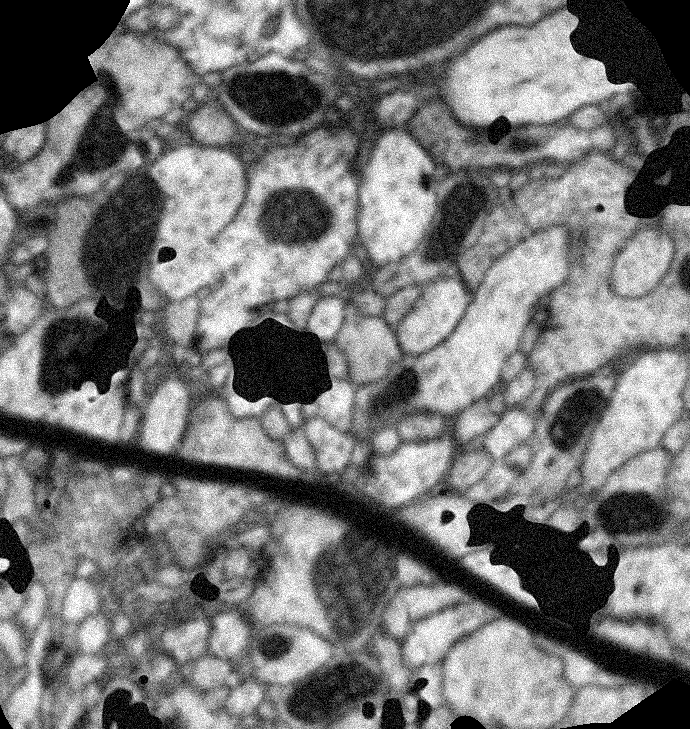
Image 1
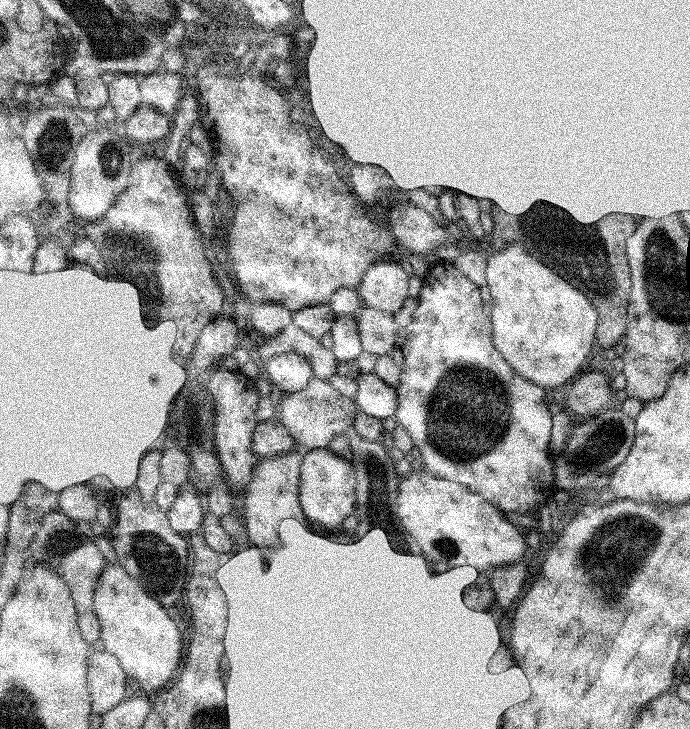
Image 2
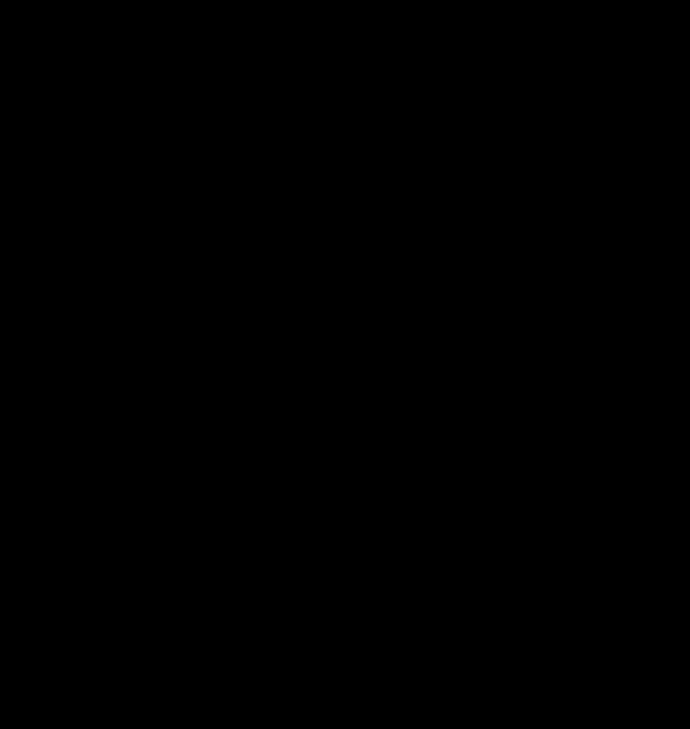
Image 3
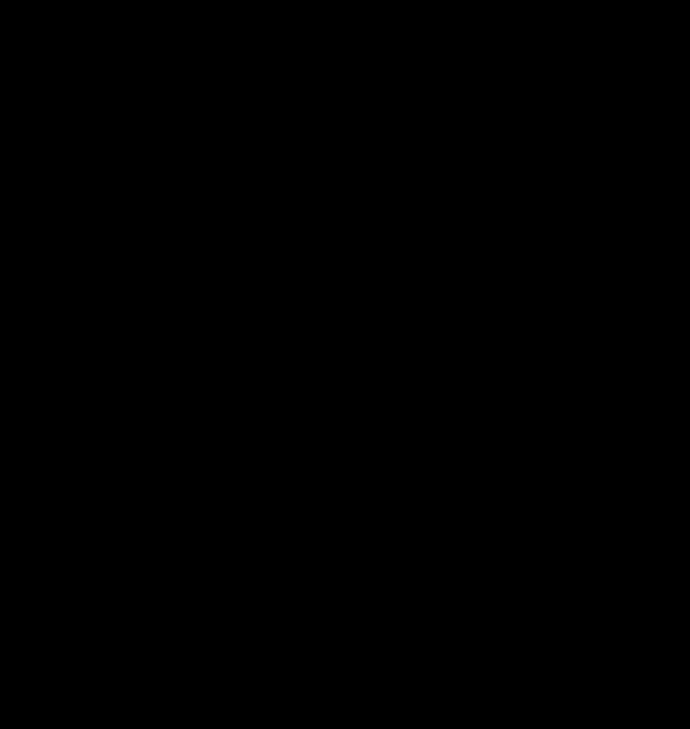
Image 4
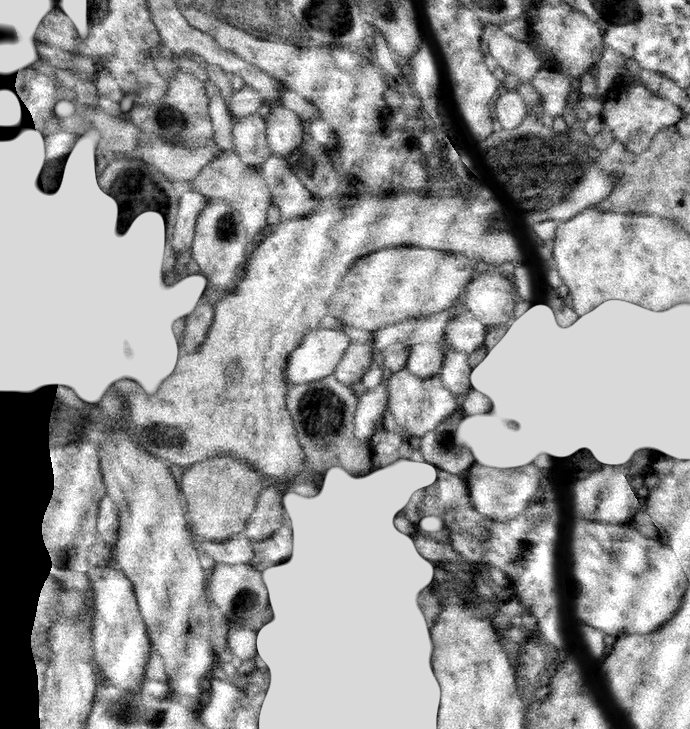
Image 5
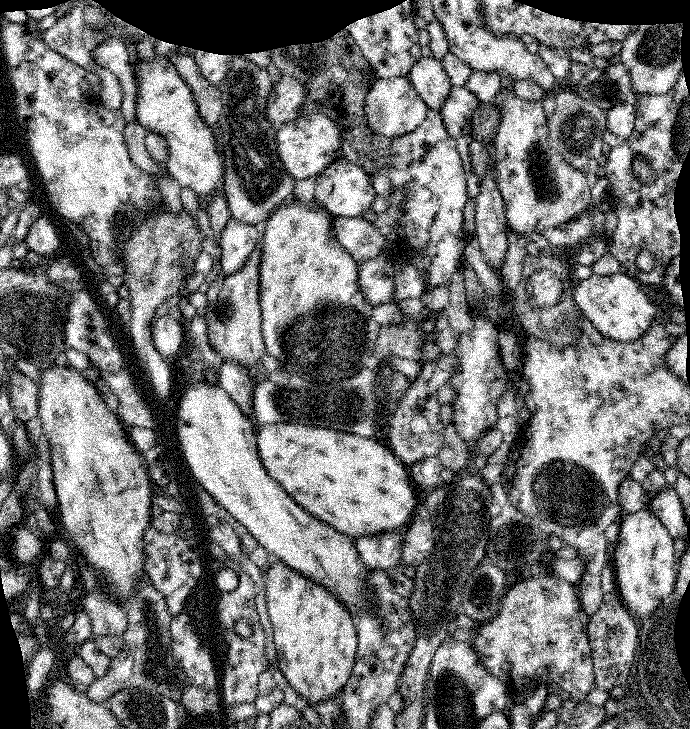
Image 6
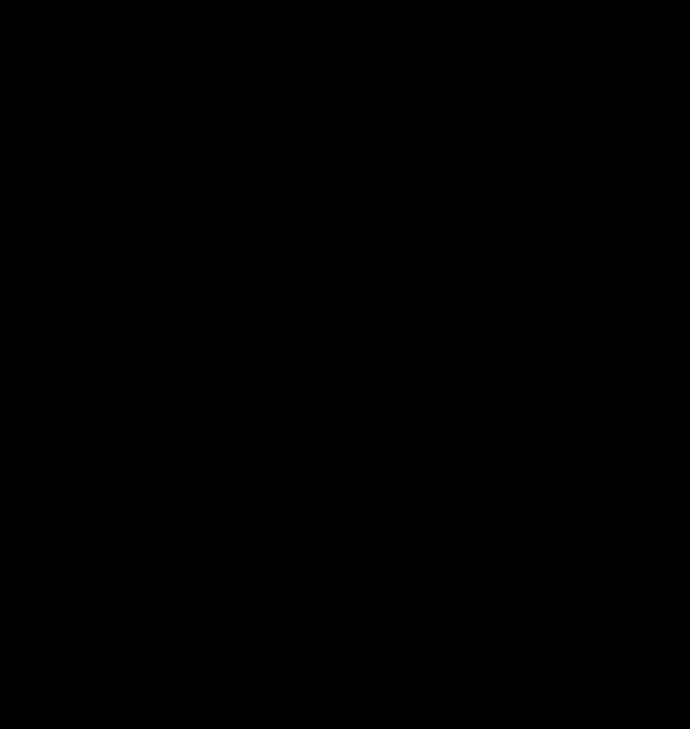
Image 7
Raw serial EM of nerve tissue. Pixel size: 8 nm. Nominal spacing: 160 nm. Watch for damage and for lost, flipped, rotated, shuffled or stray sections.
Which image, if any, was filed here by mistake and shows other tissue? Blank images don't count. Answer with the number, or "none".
6

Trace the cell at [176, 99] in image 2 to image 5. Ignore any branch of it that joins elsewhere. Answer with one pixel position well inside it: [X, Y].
[285, 128]

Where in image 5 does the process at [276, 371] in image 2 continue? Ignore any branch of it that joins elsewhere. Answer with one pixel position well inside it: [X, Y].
[428, 359]

